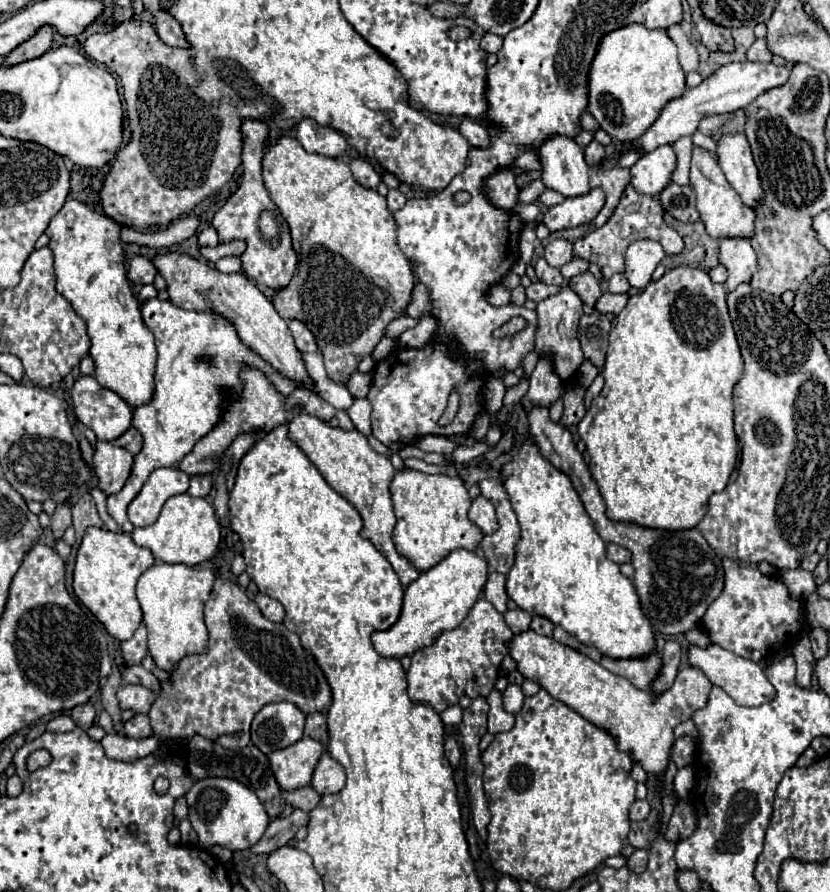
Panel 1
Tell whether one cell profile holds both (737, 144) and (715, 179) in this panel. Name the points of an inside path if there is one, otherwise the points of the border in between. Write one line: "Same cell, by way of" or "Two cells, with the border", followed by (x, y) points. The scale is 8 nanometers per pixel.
Two cells, with the border (718, 159), (719, 166), (723, 174), (725, 174), (727, 182), (735, 189), (741, 202), (756, 211)

